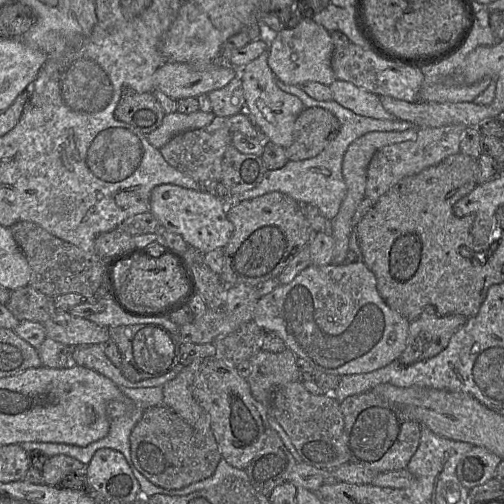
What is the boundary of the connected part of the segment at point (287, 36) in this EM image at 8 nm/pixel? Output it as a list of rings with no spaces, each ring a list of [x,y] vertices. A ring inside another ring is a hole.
[[[302,18],[293,28],[282,27],[267,38],[268,66],[273,74],[286,85],[297,86],[304,82],[331,85],[336,77],[331,67],[335,49],[330,32],[312,18]]]

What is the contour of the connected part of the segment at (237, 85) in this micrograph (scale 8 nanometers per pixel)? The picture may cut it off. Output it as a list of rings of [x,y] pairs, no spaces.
[[[240,76],[226,86],[207,94],[215,116],[229,118],[245,110],[245,97]]]

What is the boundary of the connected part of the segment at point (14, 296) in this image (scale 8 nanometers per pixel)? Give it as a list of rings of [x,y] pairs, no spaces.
[[[29,286],[11,291],[6,307],[20,322],[44,323],[56,314],[54,298]]]

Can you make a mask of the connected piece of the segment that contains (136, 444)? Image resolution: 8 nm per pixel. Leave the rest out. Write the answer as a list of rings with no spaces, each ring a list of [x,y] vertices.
[[[164,404],[145,408],[130,435],[134,466],[156,486],[180,489],[210,477],[222,456],[213,433],[193,429]]]

